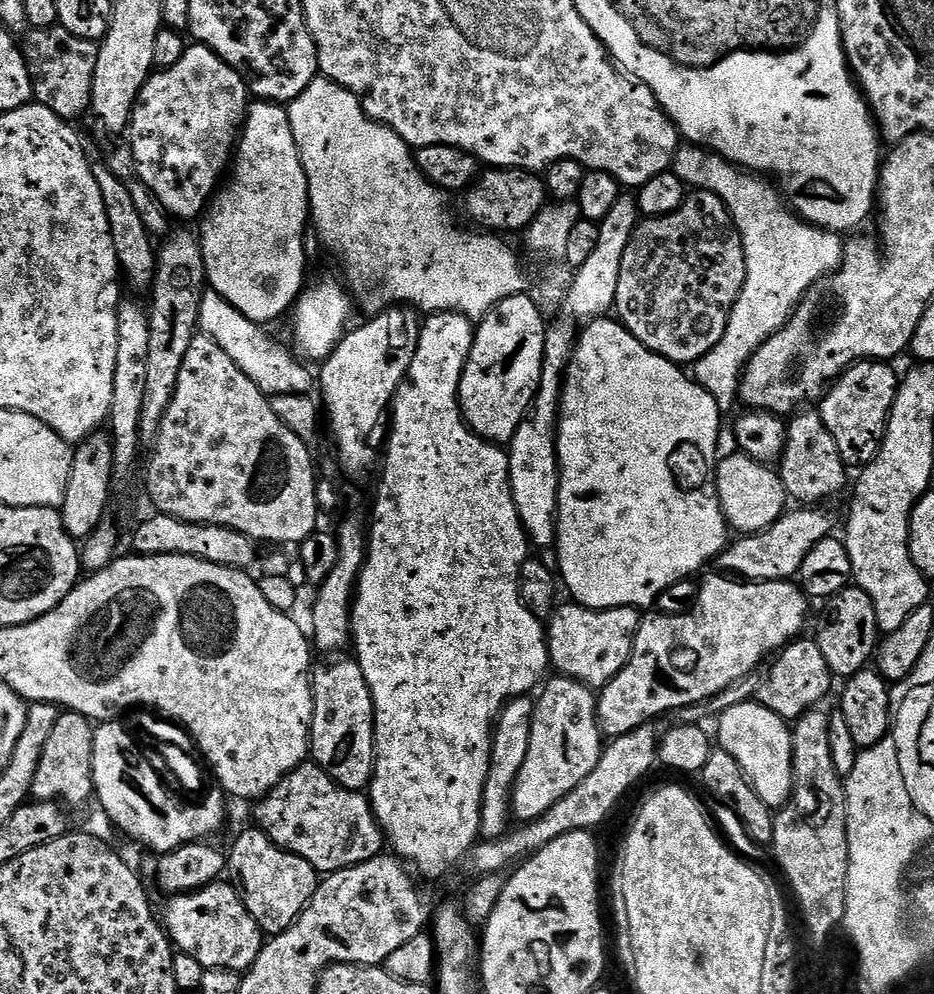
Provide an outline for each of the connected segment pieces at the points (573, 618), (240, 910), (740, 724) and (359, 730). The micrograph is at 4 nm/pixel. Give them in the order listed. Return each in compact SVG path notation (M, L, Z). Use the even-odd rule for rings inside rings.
M575 602L561 603L552 613L546 624L546 639L548 642L548 659L551 667L559 675L577 680L579 684L587 684L593 690L603 689L626 666L640 629L641 613L634 608L585 608Z
M231 883L205 884L202 888L173 895L169 900L172 901L165 906L164 916L162 912L162 924L179 951L193 956L205 970L231 968L243 974L252 967L266 940Z
M755 699L742 702L738 706L730 706L730 710L719 713L718 720L720 720L720 725L716 728L717 737L715 736L715 739L718 741L719 747L724 748L726 754L730 754L730 758L734 758L734 762L738 762L738 766L742 766L742 774L746 774L750 786L754 786L758 798L762 798L762 802L766 802L768 808L773 810L783 808L792 796L794 786L792 728L789 721L774 714L774 710L766 710L766 706L762 706Z
M355 659L317 667L311 673L312 730L310 756L329 778L351 792L371 785L376 759L376 730L372 711L372 695L359 663Z

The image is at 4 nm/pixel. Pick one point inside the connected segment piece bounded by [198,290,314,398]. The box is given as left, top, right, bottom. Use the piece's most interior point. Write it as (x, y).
(272, 366)

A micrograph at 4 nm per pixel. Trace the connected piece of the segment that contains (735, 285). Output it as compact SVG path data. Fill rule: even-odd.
M696 190L684 199L678 210L665 216L650 216L637 223L626 254L622 254L614 312L628 332L651 352L681 366L692 366L722 342L726 322L745 282L746 254L728 207L722 198Z

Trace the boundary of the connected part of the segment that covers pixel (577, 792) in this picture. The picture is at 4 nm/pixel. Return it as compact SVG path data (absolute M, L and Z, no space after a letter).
M649 722L640 728L635 728L632 732L615 737L609 743L612 745L609 748L607 745L601 751L598 766L594 766L594 770L590 770L590 774L586 774L586 778L582 778L582 782L578 782L578 786L574 790L570 790L570 794L566 794L566 798L554 802L554 806L550 806L550 810L546 810L544 816L516 826L520 828L513 827L498 840L485 840L477 843L470 853L470 861L472 860L472 868L476 874L486 876L492 873L503 873L505 870L511 869L517 862L542 850L547 844L554 842L554 838L558 838L562 834L596 830L596 827L619 806L620 799L652 767L657 767L658 741L662 732L661 729L656 729L656 726L655 723Z

